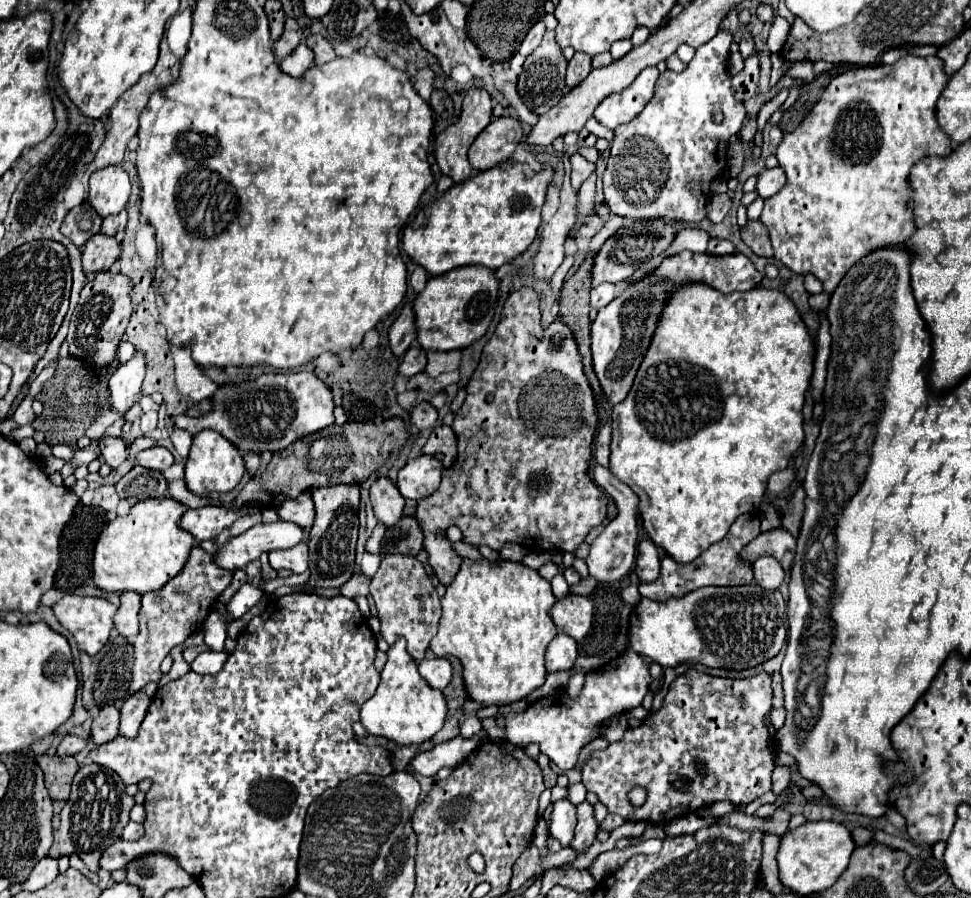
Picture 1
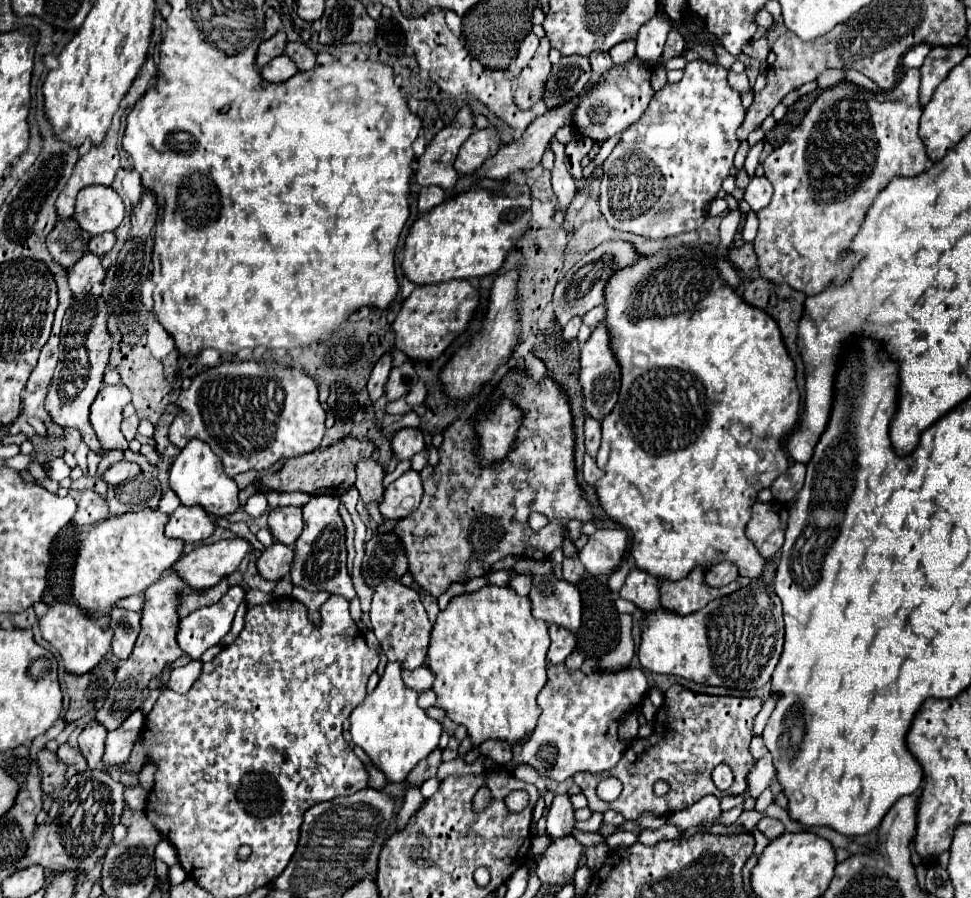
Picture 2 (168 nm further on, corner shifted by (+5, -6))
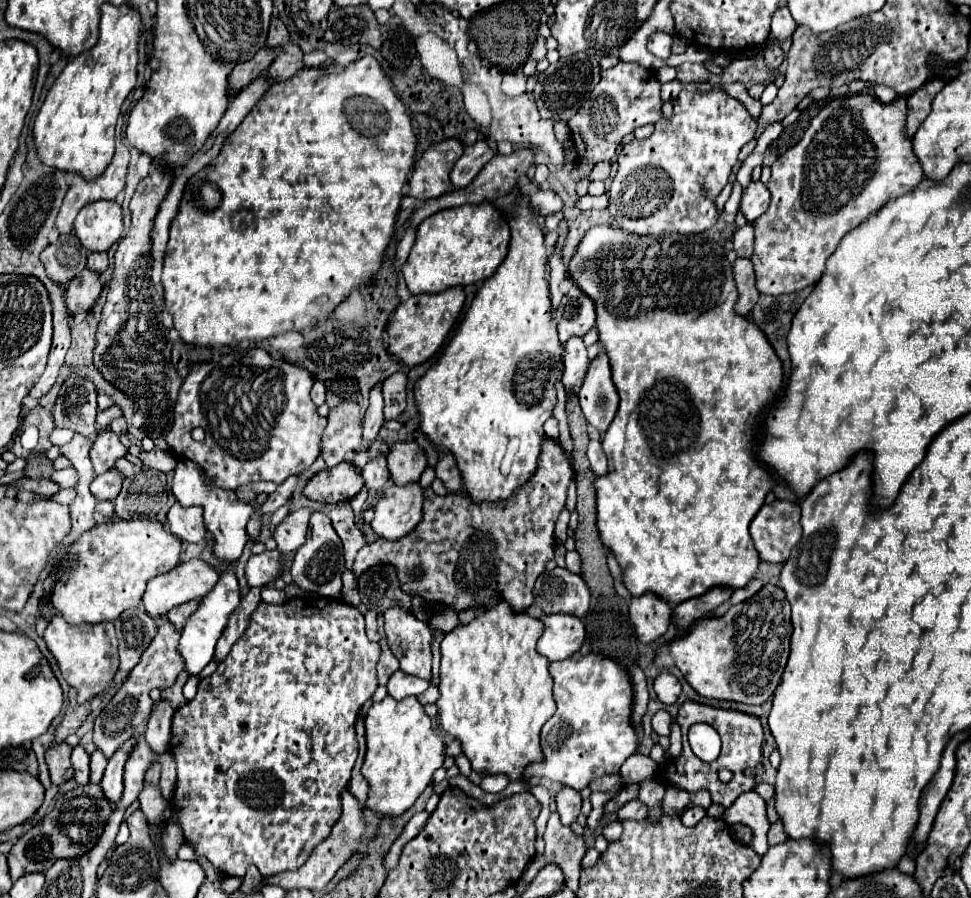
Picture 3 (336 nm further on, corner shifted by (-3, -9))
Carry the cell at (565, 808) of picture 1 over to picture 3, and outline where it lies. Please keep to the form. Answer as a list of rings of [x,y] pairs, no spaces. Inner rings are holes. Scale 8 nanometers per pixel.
[[[562,788],[556,794],[556,806],[558,806],[558,814],[564,826],[570,826],[572,822],[576,822],[578,814],[580,814],[580,806],[582,806],[582,798],[576,790],[570,788]]]

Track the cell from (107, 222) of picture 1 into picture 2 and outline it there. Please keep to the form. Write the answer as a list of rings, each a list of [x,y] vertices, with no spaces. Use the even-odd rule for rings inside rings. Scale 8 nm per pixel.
[[[102,233],[102,235],[90,239],[90,243],[88,243],[88,251],[90,251],[90,253],[96,253],[96,255],[102,257],[102,255],[106,255],[106,253],[114,247],[114,243],[116,243],[114,233]]]

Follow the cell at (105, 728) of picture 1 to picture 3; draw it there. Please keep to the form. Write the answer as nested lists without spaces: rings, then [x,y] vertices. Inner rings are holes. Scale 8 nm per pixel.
[[[94,750],[92,752],[92,762],[90,762],[90,782],[100,782],[102,780],[102,774],[106,770],[106,764],[108,764],[108,758],[104,756],[102,750]]]

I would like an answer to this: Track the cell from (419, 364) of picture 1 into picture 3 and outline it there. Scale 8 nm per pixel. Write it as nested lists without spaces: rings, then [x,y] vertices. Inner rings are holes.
[[[396,372],[384,380],[384,416],[386,420],[398,418],[406,410],[406,384],[408,376],[404,372]]]

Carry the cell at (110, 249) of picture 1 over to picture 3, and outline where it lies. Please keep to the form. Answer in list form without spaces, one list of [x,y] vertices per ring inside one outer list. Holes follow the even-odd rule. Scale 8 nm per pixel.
[[[86,268],[66,284],[66,306],[70,312],[90,310],[94,308],[94,302],[100,296],[100,292],[100,274],[96,270]]]

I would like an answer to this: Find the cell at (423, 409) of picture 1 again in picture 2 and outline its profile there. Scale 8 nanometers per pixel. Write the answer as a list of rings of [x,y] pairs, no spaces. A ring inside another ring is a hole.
[[[400,429],[392,437],[392,453],[396,461],[412,459],[424,449],[424,435],[420,429]]]

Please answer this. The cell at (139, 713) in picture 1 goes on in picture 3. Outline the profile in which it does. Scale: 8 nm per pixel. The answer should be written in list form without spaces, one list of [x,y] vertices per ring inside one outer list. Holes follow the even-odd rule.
[[[134,734],[132,738],[128,738],[116,752],[114,756],[110,758],[108,766],[106,766],[106,772],[104,772],[104,778],[100,782],[104,794],[108,794],[108,798],[112,798],[112,804],[116,804],[122,796],[122,790],[124,790],[124,766],[132,754],[132,750],[136,748],[136,742],[138,742],[138,734]]]

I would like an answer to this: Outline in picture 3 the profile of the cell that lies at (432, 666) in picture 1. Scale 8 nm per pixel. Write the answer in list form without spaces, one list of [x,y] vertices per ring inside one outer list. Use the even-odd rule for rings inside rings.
[[[402,670],[394,672],[388,680],[388,694],[394,698],[406,698],[406,696],[420,696],[428,688],[428,680],[420,680],[416,676],[410,676]]]

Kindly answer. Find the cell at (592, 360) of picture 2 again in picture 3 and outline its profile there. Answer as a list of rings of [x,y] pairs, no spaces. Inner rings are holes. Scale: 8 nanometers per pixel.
[[[600,352],[592,360],[578,396],[580,396],[584,418],[604,434],[620,402],[618,390],[612,382],[612,370],[608,364],[608,356],[604,352]]]

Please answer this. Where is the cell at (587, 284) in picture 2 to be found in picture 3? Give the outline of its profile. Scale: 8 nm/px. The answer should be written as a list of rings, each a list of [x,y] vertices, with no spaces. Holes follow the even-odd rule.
[[[574,286],[562,300],[556,324],[560,342],[566,342],[570,336],[584,336],[596,324],[596,306],[592,298]]]

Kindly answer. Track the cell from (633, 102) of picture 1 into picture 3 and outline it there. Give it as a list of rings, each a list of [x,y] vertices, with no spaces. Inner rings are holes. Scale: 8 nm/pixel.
[[[618,62],[614,68],[602,70],[602,80],[588,96],[588,102],[584,102],[584,106],[568,120],[572,128],[572,140],[580,156],[580,162],[572,172],[574,180],[588,176],[594,164],[602,160],[612,160],[616,148],[620,146],[620,140],[634,128],[644,124],[656,124],[662,118],[660,86],[662,84],[658,82],[656,72],[638,64]]]

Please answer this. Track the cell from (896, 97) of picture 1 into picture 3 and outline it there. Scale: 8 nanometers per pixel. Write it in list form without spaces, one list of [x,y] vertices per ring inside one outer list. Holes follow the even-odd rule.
[[[868,90],[830,100],[810,122],[802,140],[786,150],[772,164],[772,178],[766,188],[772,194],[770,208],[754,222],[754,270],[756,288],[762,294],[780,296],[814,286],[824,274],[826,258],[836,250],[844,234],[864,222],[872,212],[884,206],[890,198],[902,196],[924,178],[922,164],[912,148],[912,136],[906,134],[908,98],[898,96],[890,104],[882,104]]]

